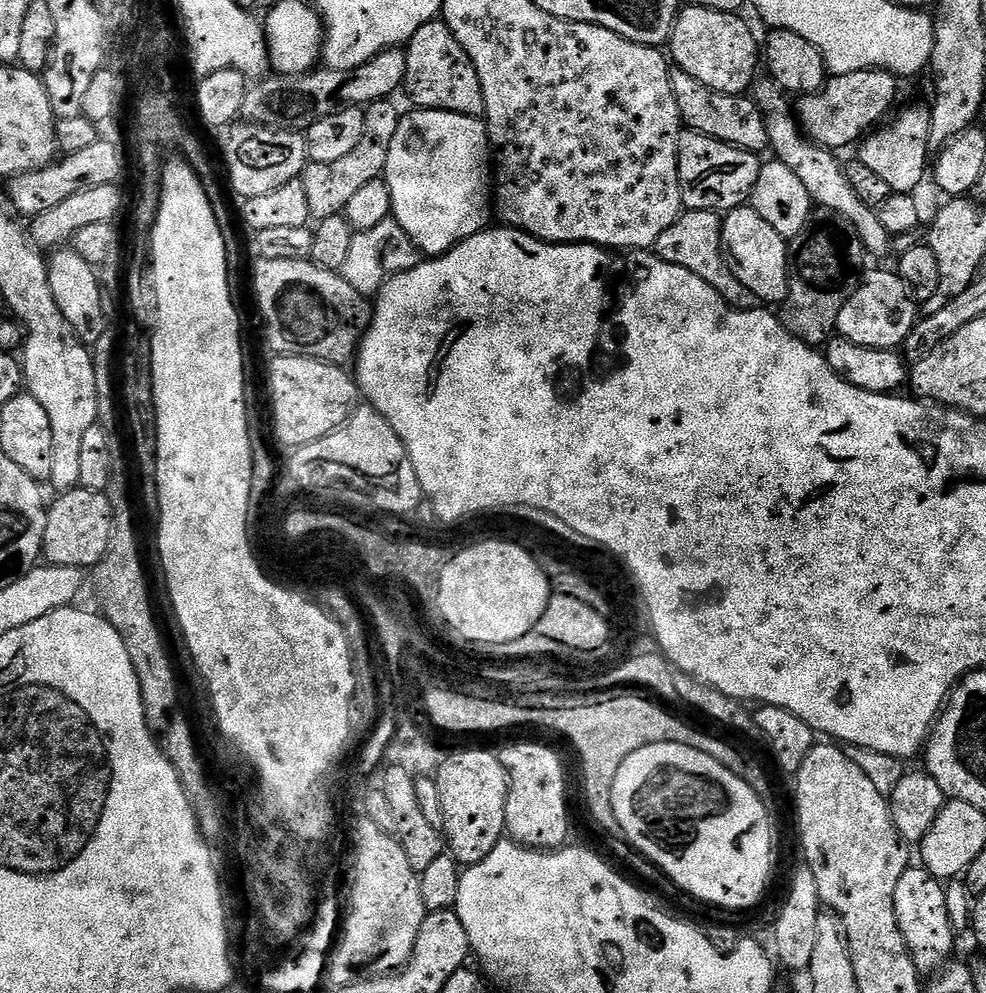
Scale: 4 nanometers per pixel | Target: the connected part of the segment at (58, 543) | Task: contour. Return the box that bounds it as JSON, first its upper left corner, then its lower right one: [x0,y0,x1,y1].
[43,488,114,569]

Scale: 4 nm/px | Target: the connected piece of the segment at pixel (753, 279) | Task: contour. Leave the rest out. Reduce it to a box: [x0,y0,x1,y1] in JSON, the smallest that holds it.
[722,206,790,306]

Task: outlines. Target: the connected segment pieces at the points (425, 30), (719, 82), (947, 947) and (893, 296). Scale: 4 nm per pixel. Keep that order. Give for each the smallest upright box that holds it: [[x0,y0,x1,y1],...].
[[404,18,484,116],[666,7,762,96],[894,866,957,974],[836,271,917,349]]

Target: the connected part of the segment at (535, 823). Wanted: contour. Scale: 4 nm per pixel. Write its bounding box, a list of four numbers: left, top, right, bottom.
[498,744,568,850]

